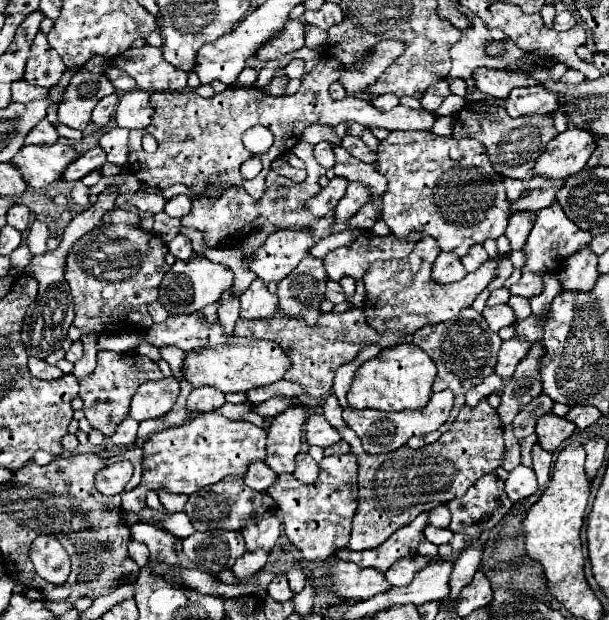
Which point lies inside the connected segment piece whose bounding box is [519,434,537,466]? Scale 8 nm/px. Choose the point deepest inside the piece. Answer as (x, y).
(527, 443)

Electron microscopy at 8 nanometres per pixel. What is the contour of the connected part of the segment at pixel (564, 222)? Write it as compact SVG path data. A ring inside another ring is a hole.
M555 202L551 204L549 208L543 208L537 212L537 220L533 224L533 230L529 232L529 238L527 238L527 244L523 246L523 254L525 254L525 266L521 268L523 276L519 282L515 282L509 290L511 294L517 294L517 296L525 296L525 298L531 298L535 294L541 292L543 284L541 284L541 274L543 272L557 272L559 270L559 264L563 258L575 254L583 244L589 244L591 242L591 232L587 230L581 230L575 222L571 222L565 212L561 210L561 206Z

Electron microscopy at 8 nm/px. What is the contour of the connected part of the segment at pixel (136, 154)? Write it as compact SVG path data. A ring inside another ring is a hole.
M321 56L315 68L301 80L301 88L293 96L267 96L265 90L255 86L229 86L227 90L215 94L213 98L197 96L195 92L153 92L151 106L153 118L147 130L131 130L129 134L129 160L127 170L137 176L137 180L149 188L169 188L173 184L187 184L195 192L207 196L219 196L229 186L241 186L243 176L239 172L241 164L251 158L243 150L241 134L251 126L265 126L273 132L273 158L289 152L311 122L337 126L345 120L355 120L363 126L387 128L387 130L431 130L435 114L427 110L413 110L397 106L389 112L381 112L361 98L333 100L329 96L329 84L339 80L343 66L331 56ZM143 132L155 136L159 142L153 154L147 154L141 146ZM213 182L217 188L207 188Z

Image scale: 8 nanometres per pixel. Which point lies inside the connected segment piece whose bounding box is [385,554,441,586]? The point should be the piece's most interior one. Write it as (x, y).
(401, 573)

